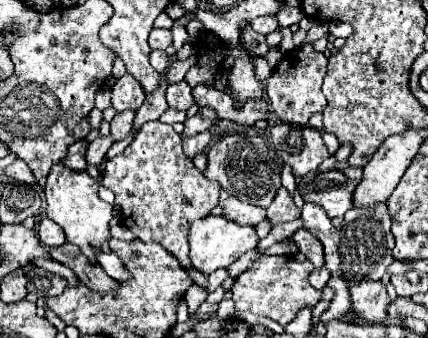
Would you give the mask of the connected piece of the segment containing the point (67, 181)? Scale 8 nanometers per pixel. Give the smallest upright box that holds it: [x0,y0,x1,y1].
[44,163,112,265]

